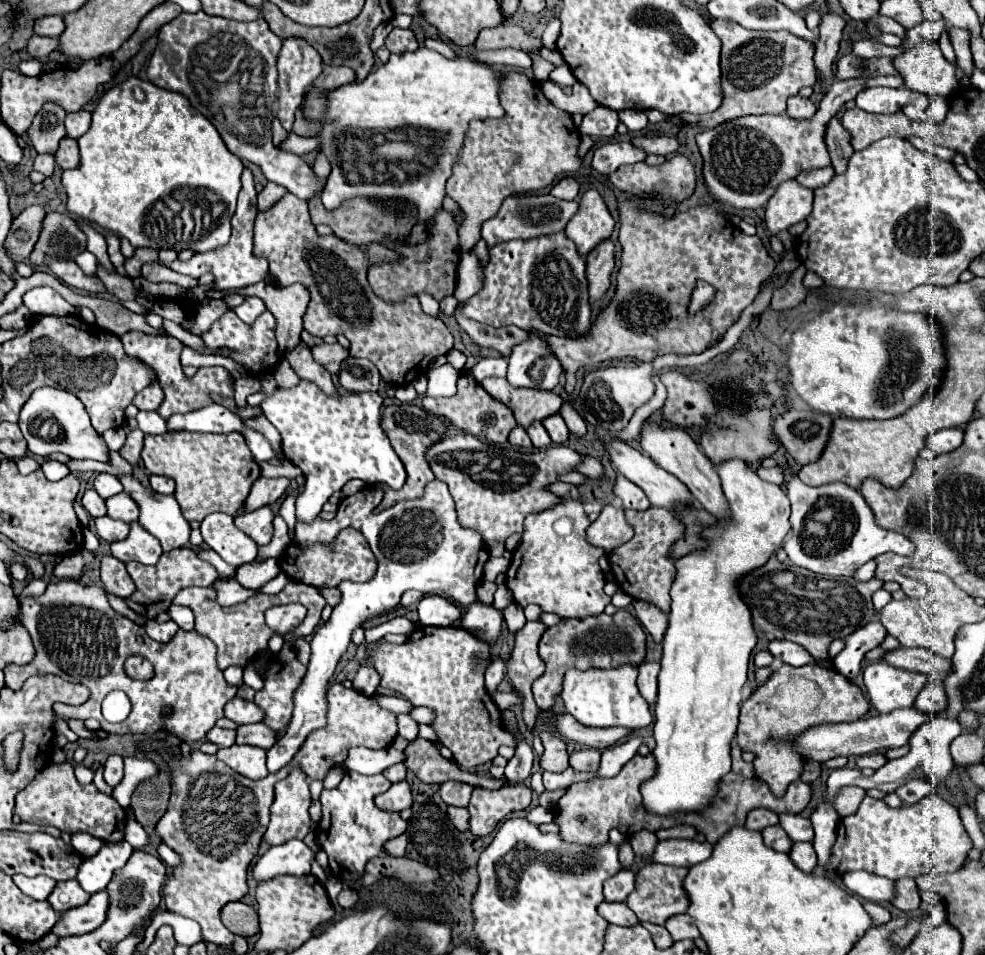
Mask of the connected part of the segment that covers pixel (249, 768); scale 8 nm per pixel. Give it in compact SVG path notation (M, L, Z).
M228 746L220 748L216 752L218 760L222 760L226 766L230 766L234 772L250 778L250 780L262 780L262 776L268 774L266 770L266 750L258 746Z

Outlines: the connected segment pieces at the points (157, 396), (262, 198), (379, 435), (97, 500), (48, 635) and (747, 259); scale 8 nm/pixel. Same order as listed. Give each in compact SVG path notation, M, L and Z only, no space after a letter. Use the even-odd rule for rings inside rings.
M154 380L154 382L152 382L150 386L146 386L140 394L136 394L134 404L136 404L140 410L150 412L150 410L156 410L156 408L162 404L162 400L164 400L164 392L162 392L158 380Z
M268 182L264 186L264 190L258 193L258 210L260 212L266 212L268 208L272 208L288 190L283 186Z
M302 380L296 388L276 390L260 408L282 436L282 454L302 468L306 476L304 492L296 498L296 518L300 522L310 524L324 502L352 478L360 478L366 484L384 482L394 490L406 484L406 468L380 428L380 394L364 392L332 398L316 384Z
M86 490L84 496L82 496L82 506L90 512L92 518L98 518L98 516L106 516L106 506L104 506L104 500L98 496L96 490Z
M74 580L52 582L42 596L28 598L20 602L20 606L20 620L32 636L36 656L30 664L8 664L4 668L8 688L22 688L30 676L56 674L90 690L90 698L80 706L56 702L54 714L58 718L96 718L102 730L108 734L156 736L168 732L180 738L180 742L192 744L202 740L206 730L211 730L217 720L224 717L224 704L238 692L238 686L232 686L224 680L216 660L216 646L212 640L208 640L208 636L196 630L180 628L170 642L156 642L146 634L144 626L110 608L100 584L80 586ZM130 656L146 658L154 666L154 676L150 680L130 678L124 670L124 662ZM110 690L126 692L132 702L128 720L120 724L106 722L100 712L100 704ZM166 708L170 708L170 714L166 714Z
M634 200L620 202L620 244L622 244L622 268L618 272L618 288L616 298L604 308L592 326L590 334L578 340L572 338L556 338L556 336L542 336L548 350L558 358L566 374L565 390L574 390L576 385L576 370L582 366L598 364L610 358L624 358L632 356L642 362L652 362L654 356L662 354L698 354L706 348L714 346L734 322L738 322L744 308L752 304L756 298L760 284L774 272L776 262L764 248L758 236L748 236L734 224L730 224L722 212L716 208L694 208L682 212L672 218L664 218L660 214L644 212L636 206ZM696 280L706 280L714 288L718 288L718 300L706 308L706 312L698 312L698 316L690 316L686 312L690 302L690 292Z

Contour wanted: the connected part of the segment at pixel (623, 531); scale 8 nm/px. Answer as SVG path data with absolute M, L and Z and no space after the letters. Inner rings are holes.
M612 504L604 506L600 516L586 530L586 540L590 540L592 546L604 548L606 552L622 546L632 536L634 536L634 532L632 532L630 524L624 520L624 510L612 506Z

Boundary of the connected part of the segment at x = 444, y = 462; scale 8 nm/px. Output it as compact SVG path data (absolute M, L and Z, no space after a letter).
M470 434L444 436L434 442L426 460L434 476L448 484L448 490L456 502L458 522L464 528L476 530L486 546L506 542L512 534L524 534L524 518L562 504L562 498L548 490L558 476L576 472L584 456L568 446L552 446L538 452L520 452L506 446L492 446L480 442Z

